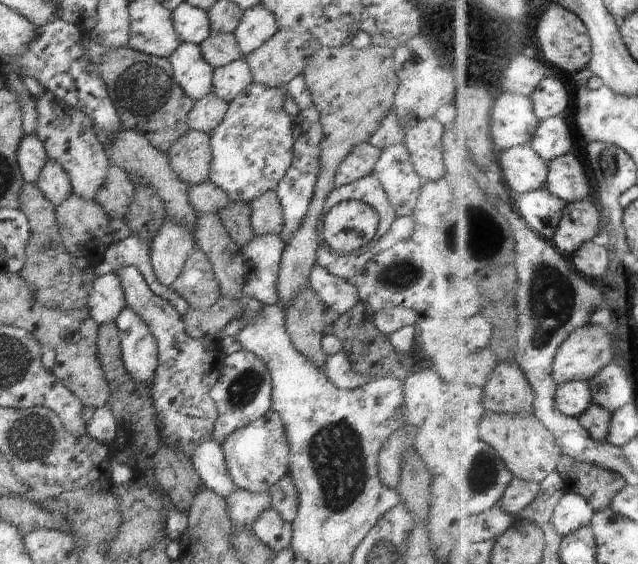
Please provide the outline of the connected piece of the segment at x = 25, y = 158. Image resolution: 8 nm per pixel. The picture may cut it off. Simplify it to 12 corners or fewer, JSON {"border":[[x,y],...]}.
{"border":[[36,135],[22,137],[17,162],[24,182],[37,184],[47,159]]}

